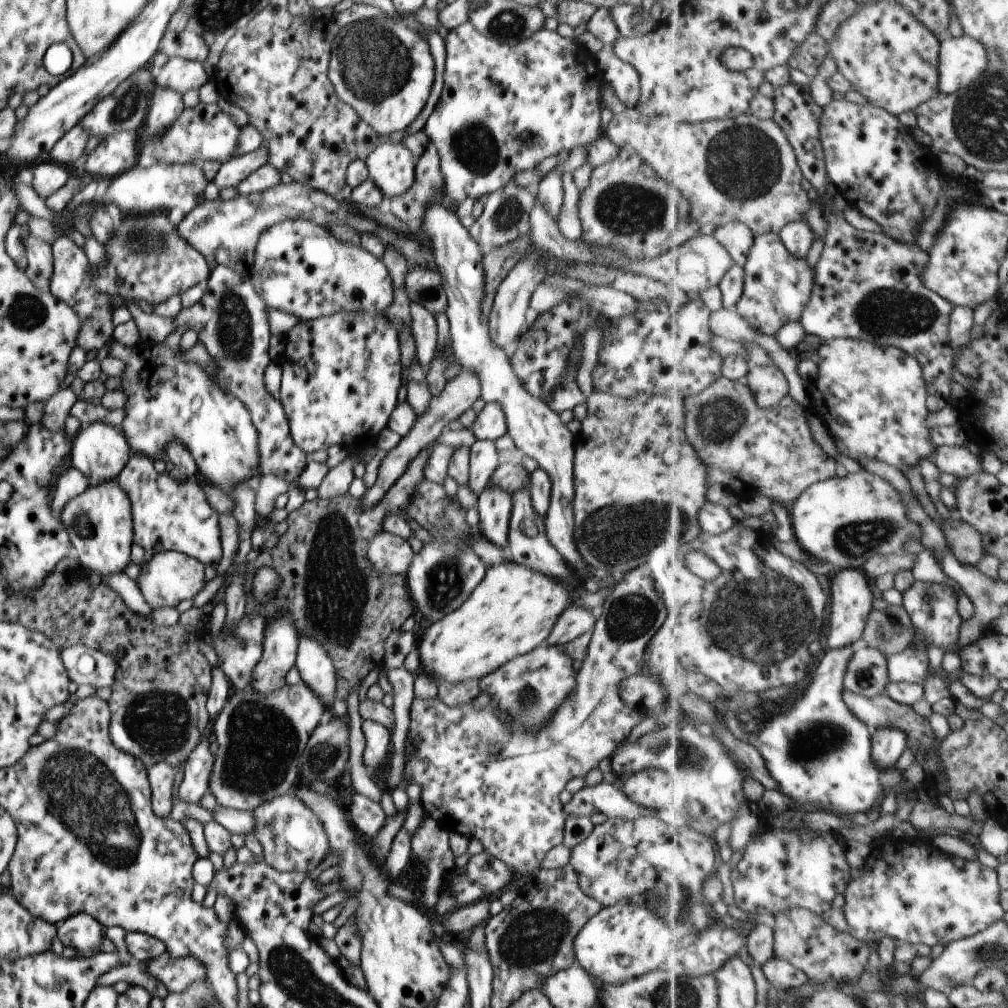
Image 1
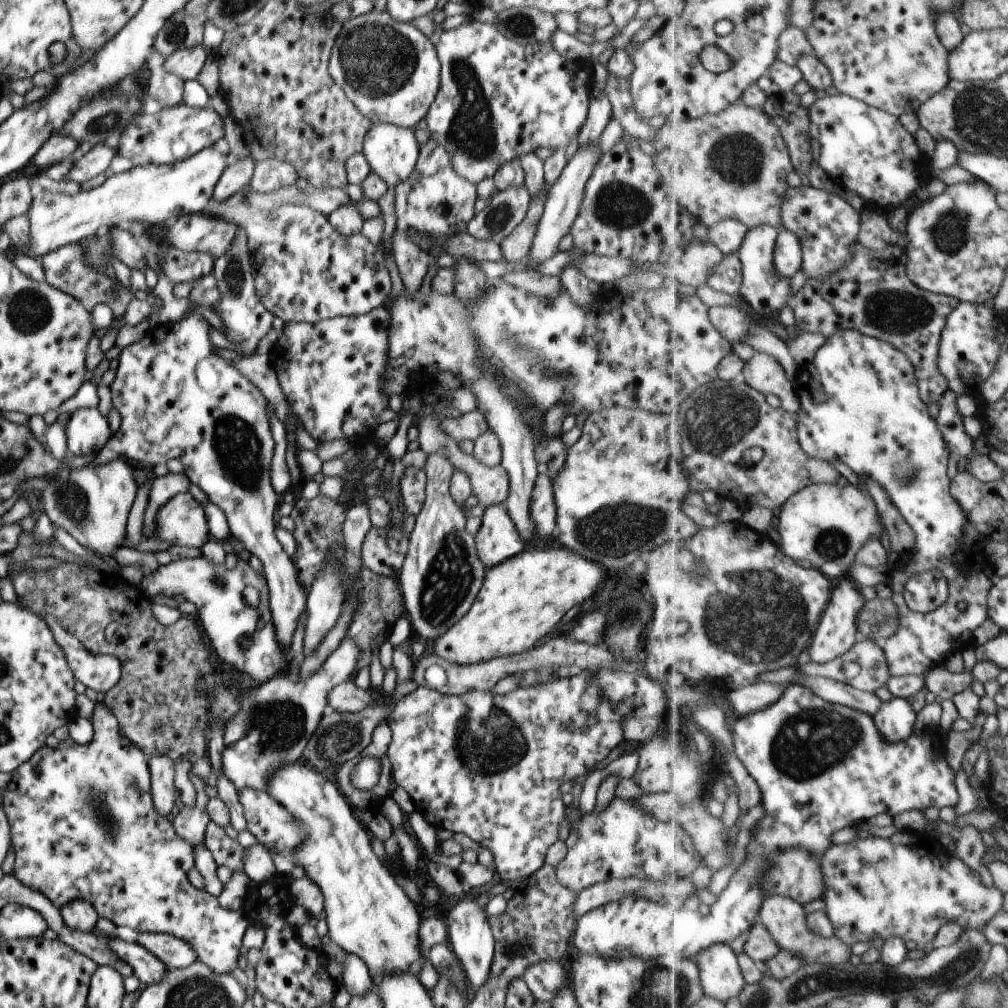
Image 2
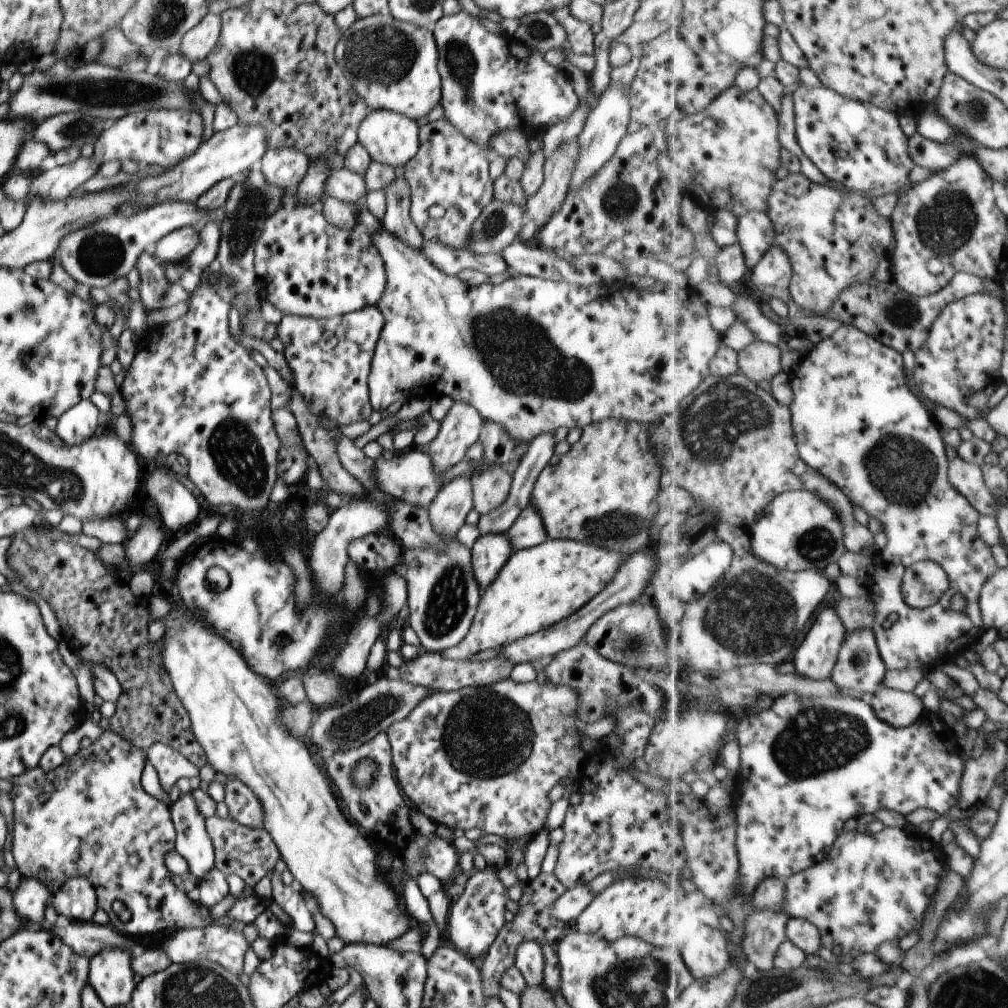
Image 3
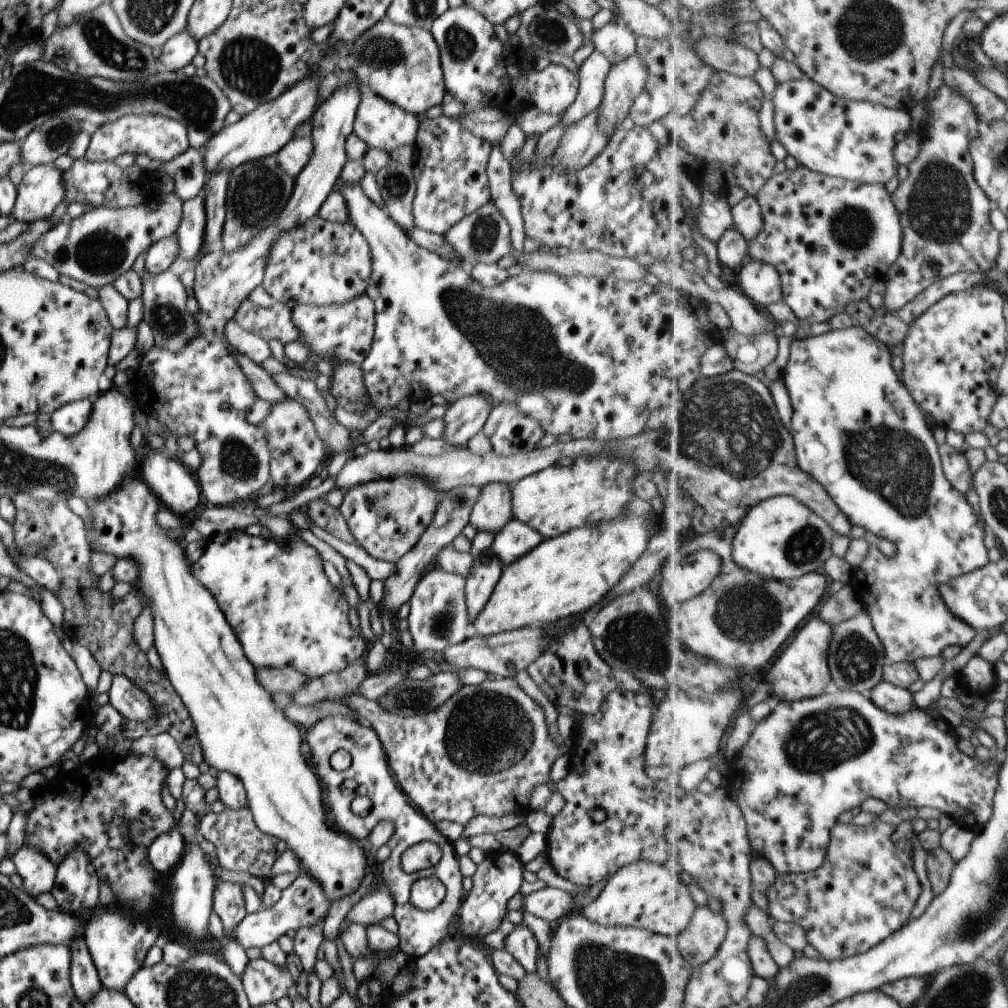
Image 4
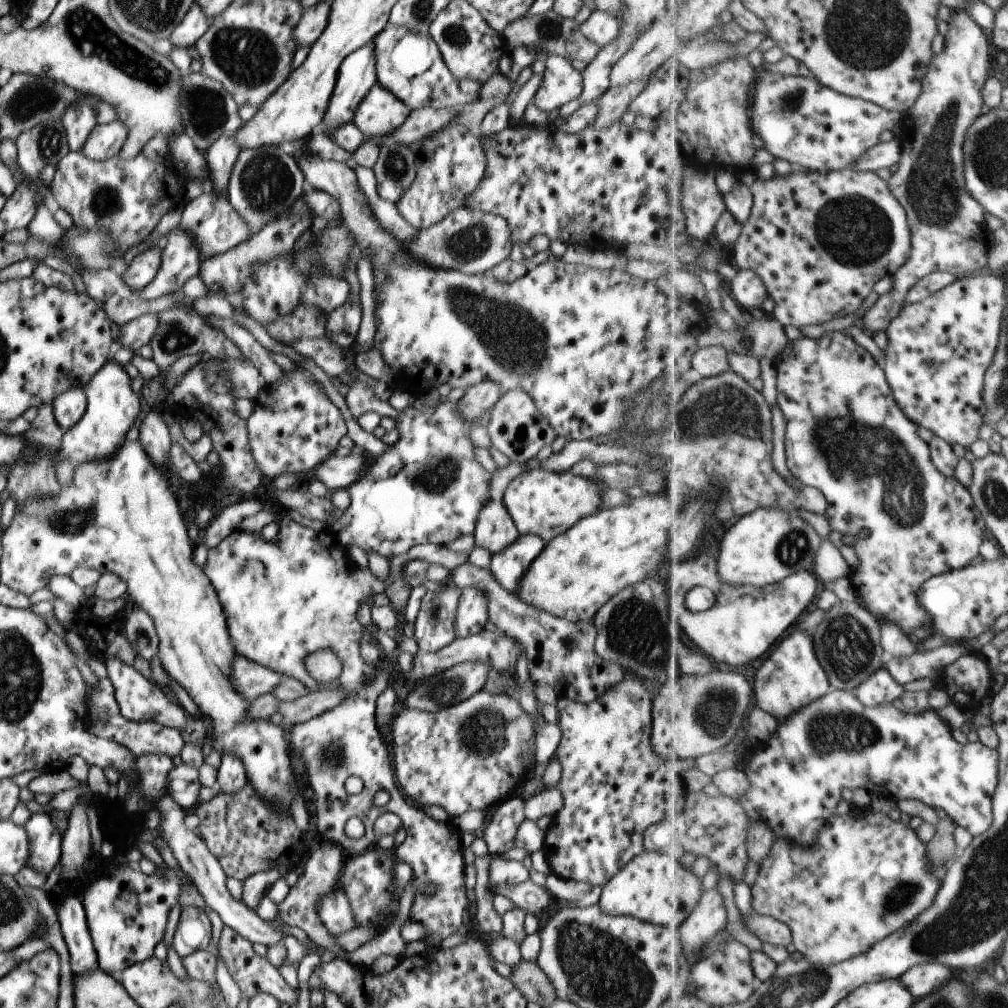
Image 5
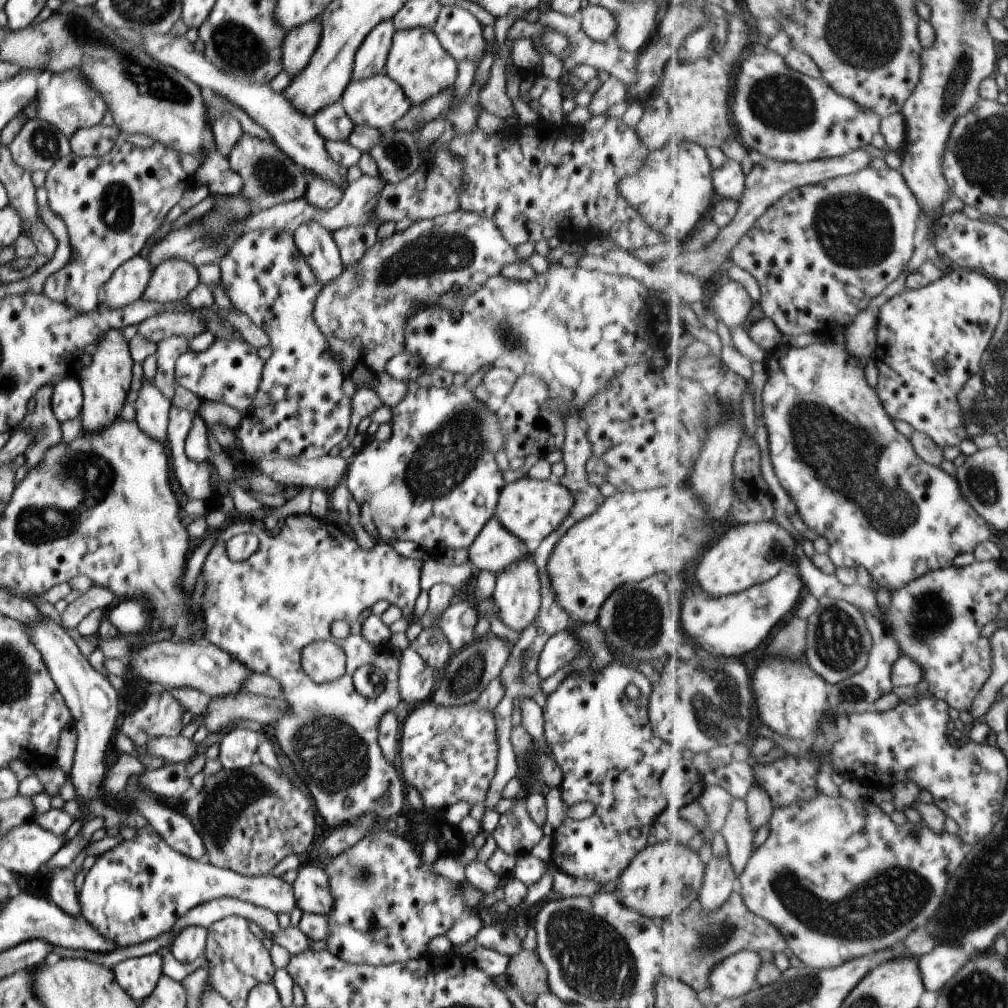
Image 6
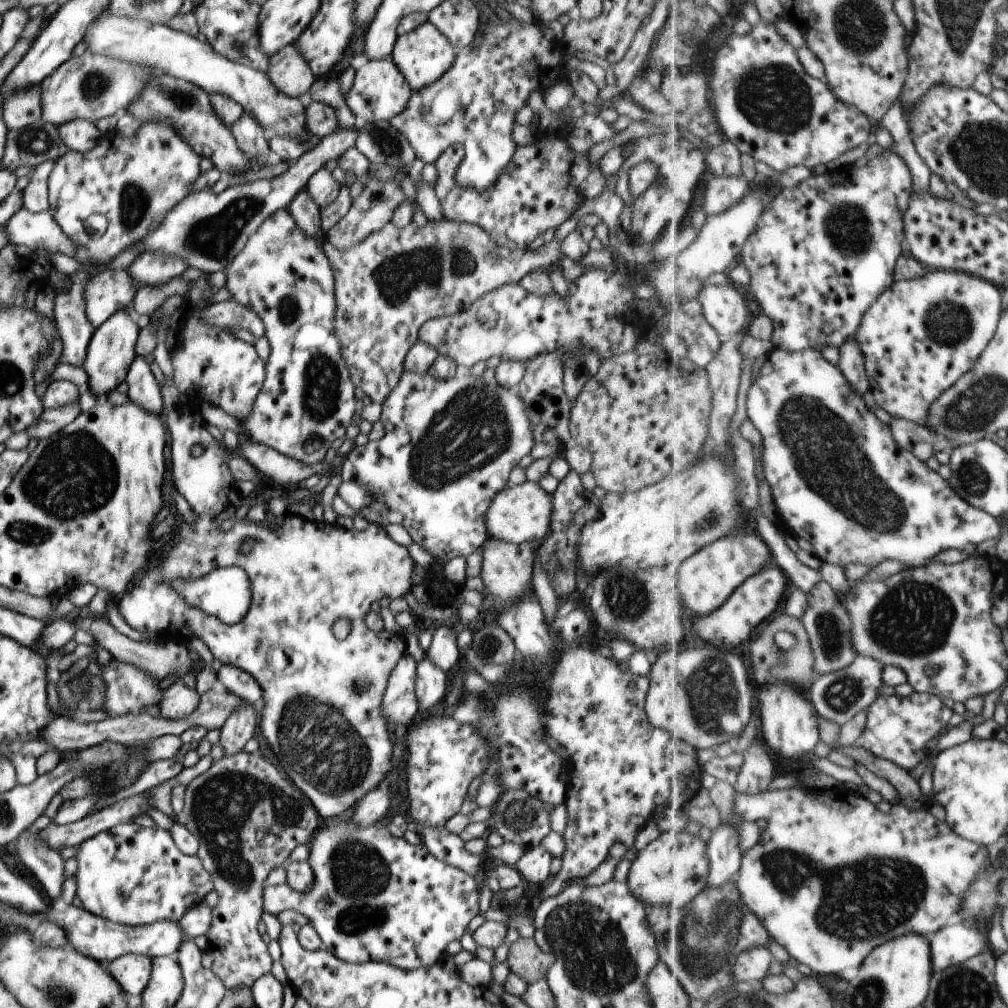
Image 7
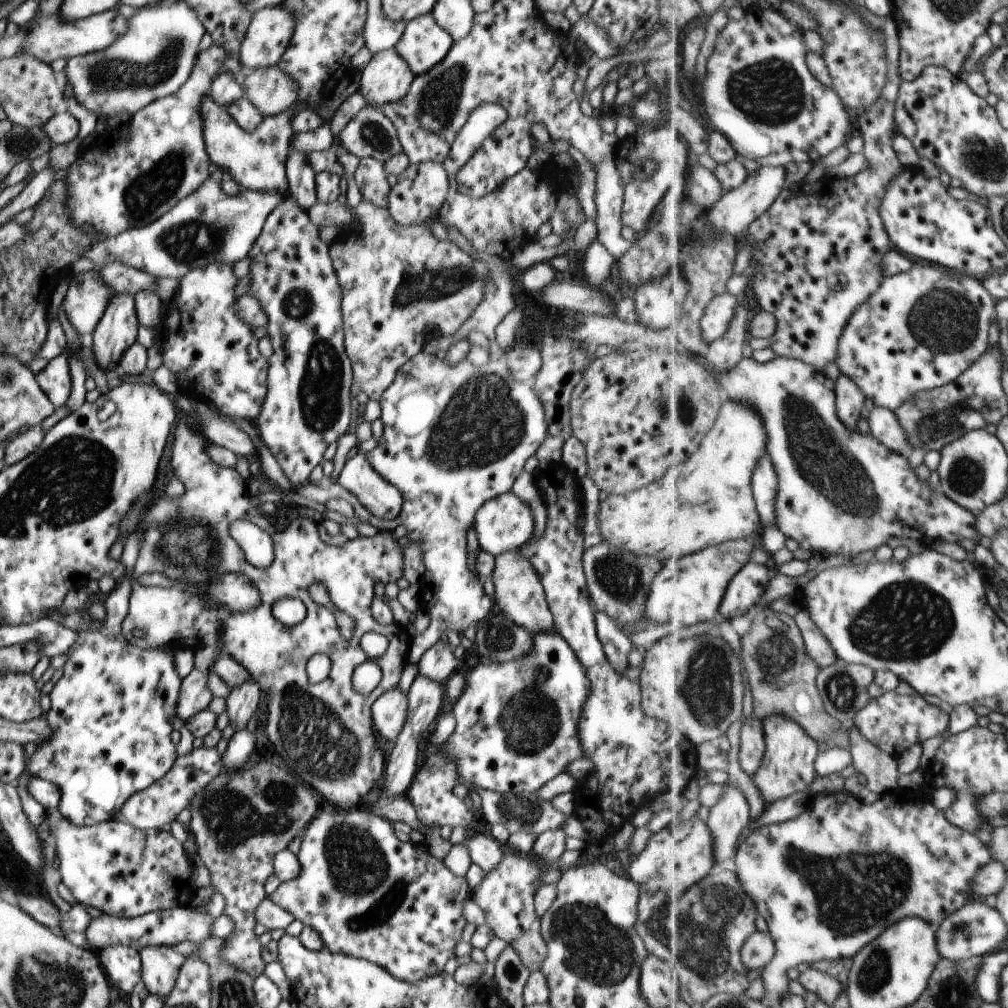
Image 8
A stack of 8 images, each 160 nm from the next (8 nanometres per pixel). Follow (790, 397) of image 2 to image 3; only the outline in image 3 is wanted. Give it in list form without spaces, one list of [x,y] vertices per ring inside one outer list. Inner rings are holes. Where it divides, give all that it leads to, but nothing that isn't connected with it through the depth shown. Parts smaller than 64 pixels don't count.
[[[758,340],[738,354],[740,372],[754,383],[771,382],[781,368],[781,349],[771,343]]]

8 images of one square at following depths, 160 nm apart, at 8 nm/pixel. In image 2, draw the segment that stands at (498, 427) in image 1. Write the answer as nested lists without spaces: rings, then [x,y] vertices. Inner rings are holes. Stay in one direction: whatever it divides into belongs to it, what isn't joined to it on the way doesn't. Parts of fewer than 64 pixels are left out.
[[[475,408],[471,412],[443,419],[440,422],[440,429],[447,436],[459,442],[460,440],[474,441],[480,434],[488,430],[488,426],[484,414]]]

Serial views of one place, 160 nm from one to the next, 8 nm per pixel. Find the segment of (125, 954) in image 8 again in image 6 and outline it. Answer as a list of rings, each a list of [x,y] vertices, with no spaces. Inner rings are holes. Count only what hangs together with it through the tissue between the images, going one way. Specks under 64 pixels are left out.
[[[152,952],[130,958],[112,968],[117,984],[135,1001],[141,1002],[150,995],[162,975],[161,957]]]

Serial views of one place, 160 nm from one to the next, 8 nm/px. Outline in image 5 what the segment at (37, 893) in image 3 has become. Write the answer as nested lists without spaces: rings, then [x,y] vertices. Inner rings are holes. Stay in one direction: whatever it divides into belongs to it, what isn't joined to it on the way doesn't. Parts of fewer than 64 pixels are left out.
[[[45,812],[31,814],[23,827],[28,840],[25,866],[47,876],[55,868],[60,857],[61,833],[57,832]]]

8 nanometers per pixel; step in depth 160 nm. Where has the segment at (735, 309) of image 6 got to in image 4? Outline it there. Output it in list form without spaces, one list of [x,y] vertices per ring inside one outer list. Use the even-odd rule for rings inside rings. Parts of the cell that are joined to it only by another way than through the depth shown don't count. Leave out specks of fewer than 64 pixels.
[[[748,260],[739,272],[739,286],[756,305],[767,307],[784,300],[779,271],[762,260]]]

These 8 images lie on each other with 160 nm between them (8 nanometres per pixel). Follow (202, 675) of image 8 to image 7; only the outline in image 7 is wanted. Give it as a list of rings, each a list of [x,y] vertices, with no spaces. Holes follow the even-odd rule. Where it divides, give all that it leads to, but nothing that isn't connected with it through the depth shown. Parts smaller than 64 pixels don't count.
[[[180,679],[161,691],[159,716],[166,720],[186,718],[196,710],[201,698],[195,688],[189,688]]]

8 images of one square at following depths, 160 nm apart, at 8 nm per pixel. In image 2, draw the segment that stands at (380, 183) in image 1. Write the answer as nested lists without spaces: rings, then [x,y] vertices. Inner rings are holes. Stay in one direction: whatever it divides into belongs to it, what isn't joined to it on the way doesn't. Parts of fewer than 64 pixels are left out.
[[[375,123],[369,127],[363,137],[361,153],[369,165],[370,172],[382,178],[388,187],[393,187],[405,180],[413,170],[418,157],[418,147],[413,132],[408,128],[389,123]]]

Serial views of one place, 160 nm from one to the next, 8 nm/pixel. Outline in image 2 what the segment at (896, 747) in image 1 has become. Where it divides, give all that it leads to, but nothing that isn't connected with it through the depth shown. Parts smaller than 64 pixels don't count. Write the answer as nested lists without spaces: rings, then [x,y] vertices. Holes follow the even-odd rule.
[[[901,697],[884,702],[874,718],[878,730],[889,743],[905,742],[915,732],[917,713]]]

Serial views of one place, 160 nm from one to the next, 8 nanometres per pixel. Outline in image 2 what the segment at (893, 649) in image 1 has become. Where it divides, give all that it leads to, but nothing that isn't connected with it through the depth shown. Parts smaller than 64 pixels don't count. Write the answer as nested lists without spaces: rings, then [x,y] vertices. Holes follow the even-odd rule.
[[[876,597],[867,601],[858,616],[860,636],[874,640],[882,648],[898,633],[901,625],[900,610],[893,598]]]

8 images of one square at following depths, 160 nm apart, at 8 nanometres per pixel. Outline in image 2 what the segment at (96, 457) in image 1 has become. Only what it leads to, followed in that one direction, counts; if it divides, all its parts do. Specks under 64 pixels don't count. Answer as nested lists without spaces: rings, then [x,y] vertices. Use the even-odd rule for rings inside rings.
[[[96,408],[73,411],[64,431],[68,454],[75,456],[97,454],[113,434]]]

